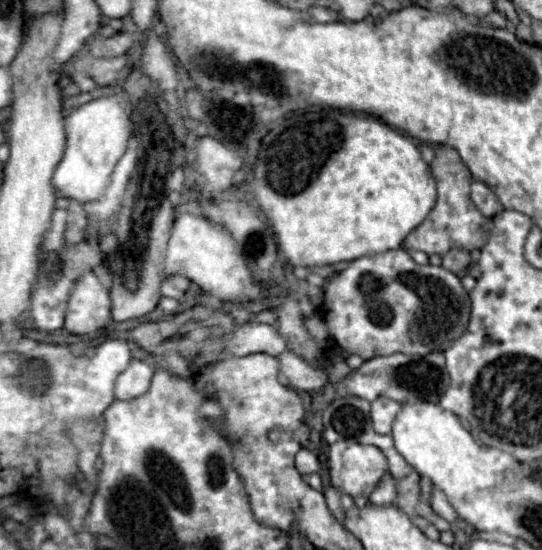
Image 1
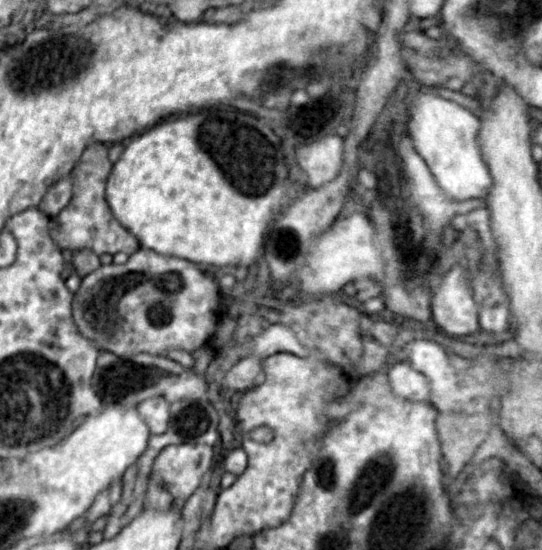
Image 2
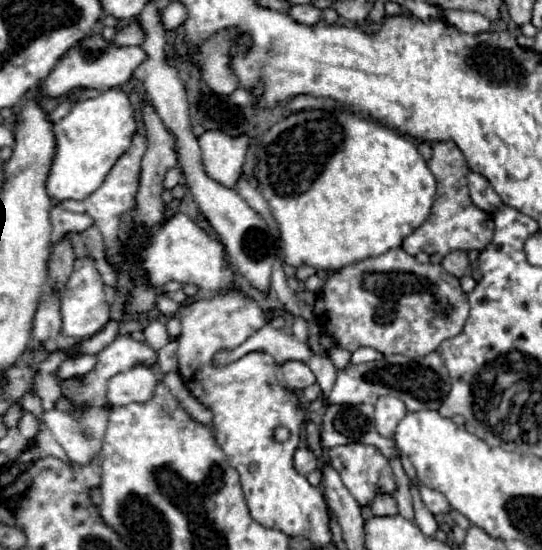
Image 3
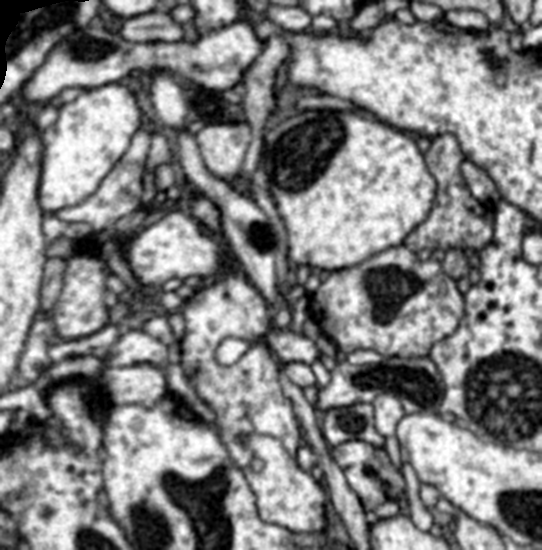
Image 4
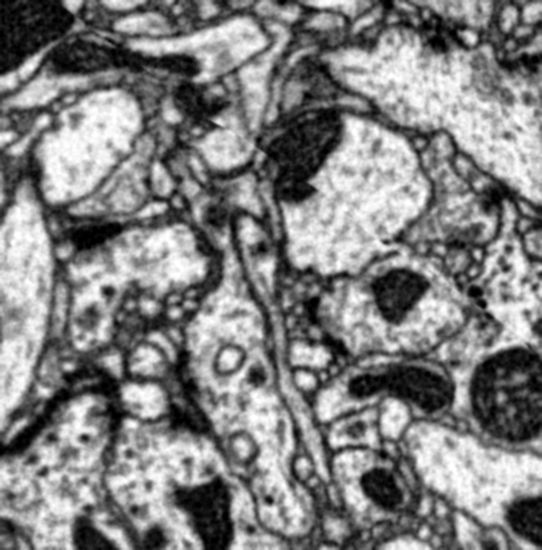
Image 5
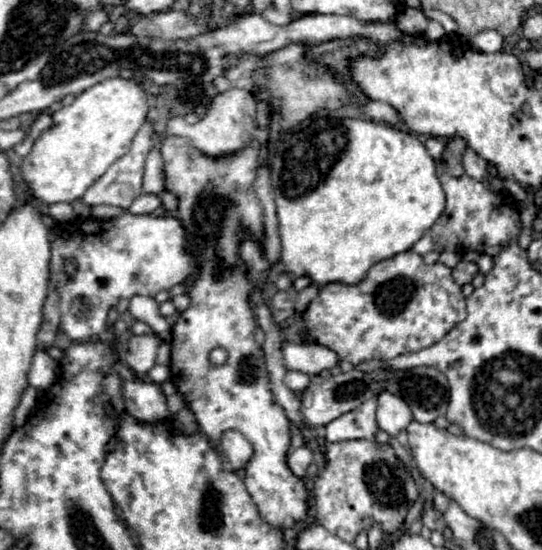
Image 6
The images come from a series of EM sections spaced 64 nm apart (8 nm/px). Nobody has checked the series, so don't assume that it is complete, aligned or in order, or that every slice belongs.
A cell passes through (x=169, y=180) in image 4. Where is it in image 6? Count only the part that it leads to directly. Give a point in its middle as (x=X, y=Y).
(x=154, y=182)

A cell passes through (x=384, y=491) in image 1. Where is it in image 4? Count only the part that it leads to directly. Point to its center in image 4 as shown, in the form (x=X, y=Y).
(x=390, y=509)

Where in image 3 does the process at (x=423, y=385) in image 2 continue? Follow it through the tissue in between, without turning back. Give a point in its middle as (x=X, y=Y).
(x=139, y=385)

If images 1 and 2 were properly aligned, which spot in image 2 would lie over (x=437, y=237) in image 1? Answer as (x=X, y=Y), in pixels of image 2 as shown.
(x=104, y=237)

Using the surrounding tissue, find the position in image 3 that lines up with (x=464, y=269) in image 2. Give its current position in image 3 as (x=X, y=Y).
(x=77, y=269)

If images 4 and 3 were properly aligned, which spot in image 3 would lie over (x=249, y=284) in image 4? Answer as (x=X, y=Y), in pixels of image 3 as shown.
(x=244, y=291)

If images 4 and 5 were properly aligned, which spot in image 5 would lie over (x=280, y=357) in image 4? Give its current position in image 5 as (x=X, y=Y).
(x=282, y=363)

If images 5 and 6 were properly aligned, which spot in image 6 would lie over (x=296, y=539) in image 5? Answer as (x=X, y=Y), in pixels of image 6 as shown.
(x=295, y=530)

